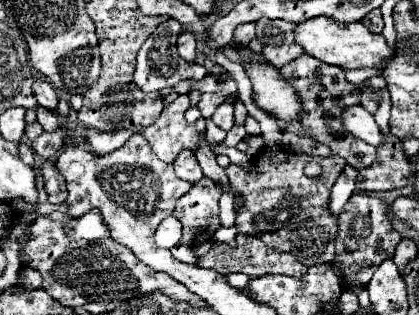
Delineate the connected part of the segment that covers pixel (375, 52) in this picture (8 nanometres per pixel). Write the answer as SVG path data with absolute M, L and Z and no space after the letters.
M314 17L312 21L304 21L296 29L296 43L300 43L308 55L316 57L322 63L336 65L344 71L376 67L382 69L396 53L396 47L390 47L382 35L370 33L362 23L340 25L336 21L328 21L328 17Z

